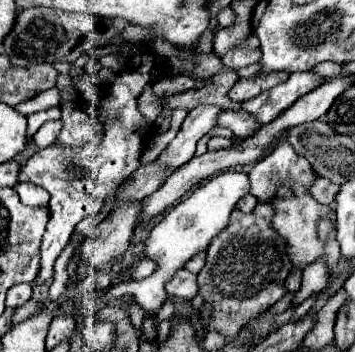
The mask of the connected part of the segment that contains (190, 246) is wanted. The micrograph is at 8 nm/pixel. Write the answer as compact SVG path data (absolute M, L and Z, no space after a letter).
M226 170L222 174L216 174L212 178L208 178L202 186L198 186L186 200L182 200L180 204L176 204L168 214L164 214L162 222L156 224L146 240L146 248L144 254L148 254L150 260L154 260L158 264L158 270L148 276L146 280L136 280L136 282L122 282L118 284L118 296L116 296L116 286L112 286L108 290L110 298L124 298L130 296L134 298L144 310L152 310L156 312L164 298L166 298L166 290L164 284L166 280L170 280L170 276L174 276L174 272L178 268L184 268L184 264L196 256L198 252L206 250L212 242L212 238L226 228L230 212L234 210L236 202L250 192L250 180L246 172L238 172L238 170Z

